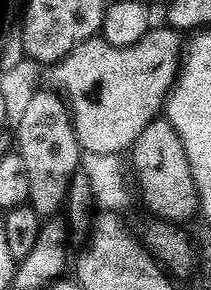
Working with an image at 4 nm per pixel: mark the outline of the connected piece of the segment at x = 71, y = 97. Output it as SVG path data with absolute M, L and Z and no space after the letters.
M167 24L159 26L126 48L114 48L99 36L82 40L78 48L47 71L51 85L66 99L81 151L123 155L123 150L131 151L142 136L142 128L161 113L180 73L182 34Z

